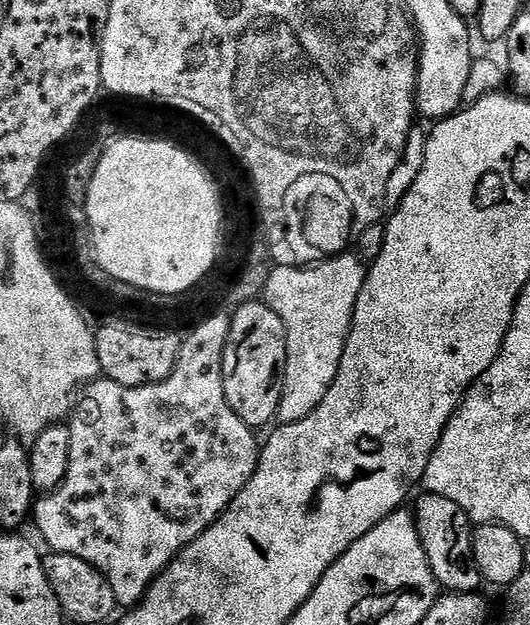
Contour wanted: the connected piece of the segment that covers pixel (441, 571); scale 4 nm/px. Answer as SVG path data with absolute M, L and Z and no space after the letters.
M424 492L421 495L414 505L416 527L436 581L445 591L453 594L477 593L485 581L480 569L472 561L473 522L466 516L466 512L462 512L462 508L458 508L458 504L454 504L454 500L446 500L446 496L441 494Z

